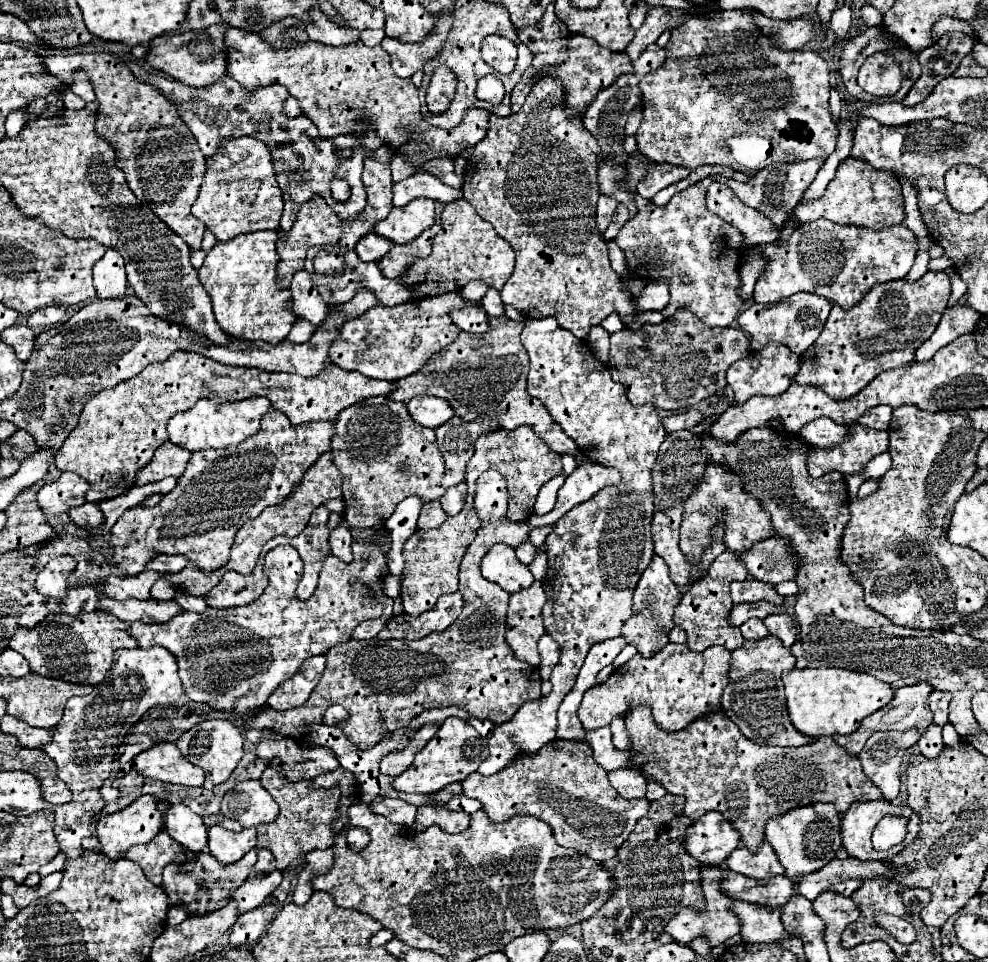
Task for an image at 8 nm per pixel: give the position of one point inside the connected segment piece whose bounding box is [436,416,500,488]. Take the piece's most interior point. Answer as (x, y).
(456, 438)

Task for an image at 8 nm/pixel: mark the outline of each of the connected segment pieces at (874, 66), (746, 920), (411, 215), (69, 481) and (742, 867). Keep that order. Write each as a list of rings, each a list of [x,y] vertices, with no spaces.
[[[882,52],[866,58],[858,72],[858,84],[874,96],[892,96],[900,88],[900,68],[892,56]]]
[[[734,900],[732,910],[738,914],[742,924],[742,940],[750,944],[778,944],[788,940],[784,924],[780,920],[780,908],[760,908],[760,904],[748,904]]]
[[[412,200],[404,208],[392,206],[392,212],[376,224],[376,234],[392,240],[394,244],[406,244],[416,238],[424,228],[434,224],[434,202]]]
[[[62,472],[54,482],[44,484],[38,490],[38,506],[46,516],[58,516],[68,512],[72,506],[80,506],[86,502],[84,494],[88,484],[72,472]]]
[[[762,840],[760,848],[756,852],[748,852],[748,848],[744,848],[744,844],[740,844],[726,858],[726,866],[732,872],[740,872],[744,876],[758,878],[758,880],[766,880],[770,876],[784,872],[784,866],[780,864],[780,860],[776,860],[776,852],[772,852],[772,846],[766,840]]]

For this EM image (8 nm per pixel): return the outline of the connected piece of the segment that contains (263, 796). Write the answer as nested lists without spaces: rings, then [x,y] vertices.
[[[244,780],[224,794],[220,812],[238,820],[244,828],[252,828],[276,820],[278,804],[258,780]]]

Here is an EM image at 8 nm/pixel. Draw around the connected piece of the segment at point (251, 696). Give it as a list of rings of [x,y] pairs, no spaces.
[[[378,528],[374,530],[370,540],[352,540],[352,556],[354,556],[352,562],[344,562],[334,554],[326,556],[320,570],[320,582],[308,600],[300,600],[296,596],[298,554],[292,546],[286,544],[286,546],[276,546],[266,554],[264,574],[268,576],[268,588],[252,604],[238,608],[222,608],[222,610],[208,608],[202,614],[180,612],[178,616],[174,616],[164,624],[132,622],[128,626],[128,634],[136,638],[138,648],[162,646],[176,656],[184,692],[188,692],[188,698],[192,702],[208,704],[210,708],[220,712],[224,710],[236,710],[240,714],[254,712],[254,708],[258,708],[268,700],[268,696],[274,692],[274,688],[280,682],[292,678],[298,672],[300,664],[308,656],[326,654],[334,644],[348,642],[354,628],[368,618],[392,616],[394,600],[384,594],[384,580],[388,576],[386,552],[382,550],[380,544],[384,536],[386,536],[384,528]]]

